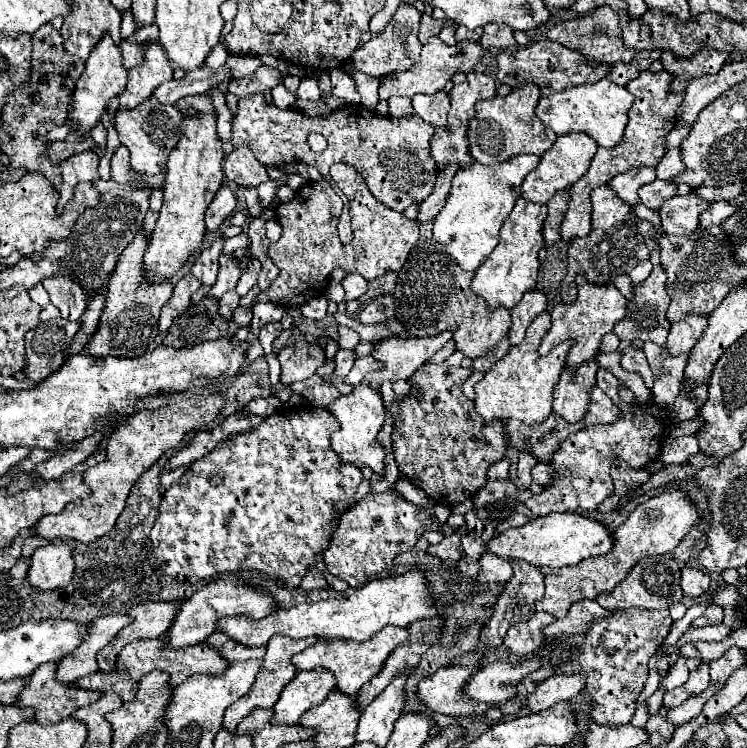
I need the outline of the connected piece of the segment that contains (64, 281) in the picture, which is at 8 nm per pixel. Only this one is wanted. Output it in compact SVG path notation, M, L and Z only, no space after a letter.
M50 276L44 278L42 284L50 294L50 302L62 312L62 318L78 322L80 312L84 312L84 304L88 302L84 288L66 276Z

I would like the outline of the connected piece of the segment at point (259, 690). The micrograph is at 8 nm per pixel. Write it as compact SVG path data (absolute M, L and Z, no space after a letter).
M272 636L272 640L268 642L268 652L264 656L264 664L262 664L262 670L258 672L256 676L256 682L252 684L252 688L248 690L246 696L242 696L240 700L236 700L234 704L230 704L226 708L226 714L224 714L224 728L230 728L230 730L236 730L236 726L240 724L240 720L244 716L248 716L248 712L252 712L252 708L272 708L280 696L280 692L284 690L284 686L296 676L296 666L290 662L290 658L298 652L302 652L304 648L308 648L310 644L316 644L316 636L312 636L312 640L292 640L288 636Z

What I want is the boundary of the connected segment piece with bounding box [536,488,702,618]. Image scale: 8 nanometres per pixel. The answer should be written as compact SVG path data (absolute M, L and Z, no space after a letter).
M674 488L660 496L654 496L640 506L622 522L616 530L616 548L604 556L594 556L578 562L576 566L564 566L558 570L548 570L546 576L546 594L544 600L536 602L538 612L548 612L554 618L566 616L572 604L580 600L596 600L600 594L610 594L616 584L620 584L638 560L652 554L668 554L672 552L680 540L702 520L696 504L688 498L686 490Z

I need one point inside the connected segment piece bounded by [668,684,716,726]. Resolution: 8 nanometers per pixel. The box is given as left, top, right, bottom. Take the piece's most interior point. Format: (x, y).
(693, 707)

